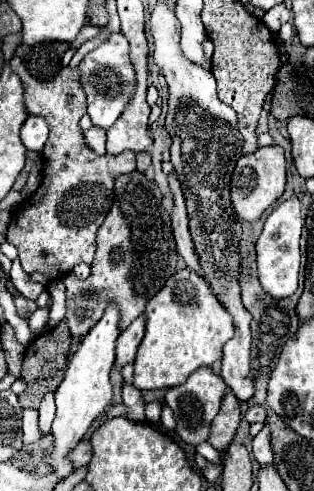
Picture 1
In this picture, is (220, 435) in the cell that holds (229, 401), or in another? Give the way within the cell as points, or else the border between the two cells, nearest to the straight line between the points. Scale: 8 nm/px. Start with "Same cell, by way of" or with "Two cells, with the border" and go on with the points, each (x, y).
Same cell, by way of (225, 418)

